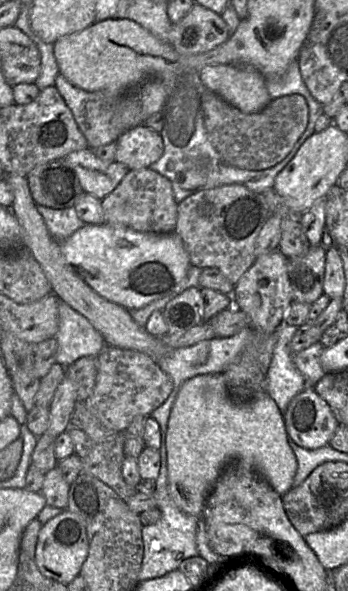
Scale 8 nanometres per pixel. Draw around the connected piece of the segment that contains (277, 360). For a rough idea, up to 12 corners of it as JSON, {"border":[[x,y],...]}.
{"border":[[283,322],[263,390],[282,414],[307,387],[290,349],[297,328]]}

